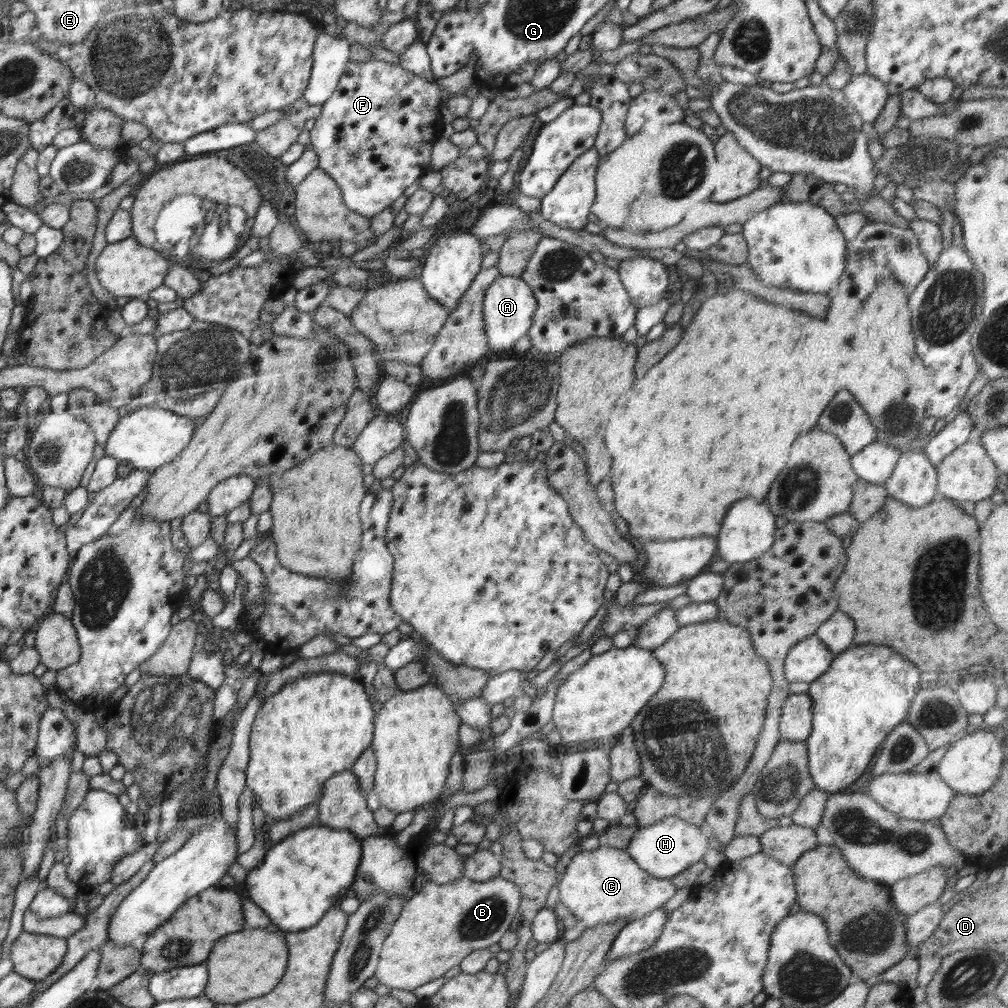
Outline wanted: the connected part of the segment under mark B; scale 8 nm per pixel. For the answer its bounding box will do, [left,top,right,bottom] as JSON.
[373,876,521,991]

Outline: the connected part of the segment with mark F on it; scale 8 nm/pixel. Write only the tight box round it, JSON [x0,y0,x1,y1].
[310,60,445,219]

